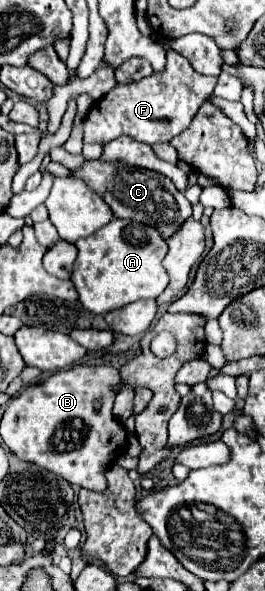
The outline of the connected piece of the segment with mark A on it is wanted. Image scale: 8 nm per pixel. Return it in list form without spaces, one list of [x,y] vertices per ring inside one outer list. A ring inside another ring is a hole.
[[[114,218],[94,232],[94,236],[78,240],[76,248],[78,258],[70,280],[78,292],[80,304],[94,314],[106,314],[136,300],[158,298],[168,286],[168,274],[162,266],[168,244],[158,230],[144,226],[142,222]]]

